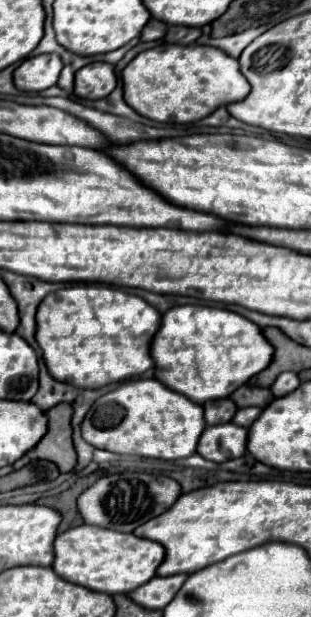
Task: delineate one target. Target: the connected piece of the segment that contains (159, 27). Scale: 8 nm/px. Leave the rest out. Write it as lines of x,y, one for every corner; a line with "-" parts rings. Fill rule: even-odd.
149,20
149,24
141,32
141,40
161,40
167,32
167,24
159,20

